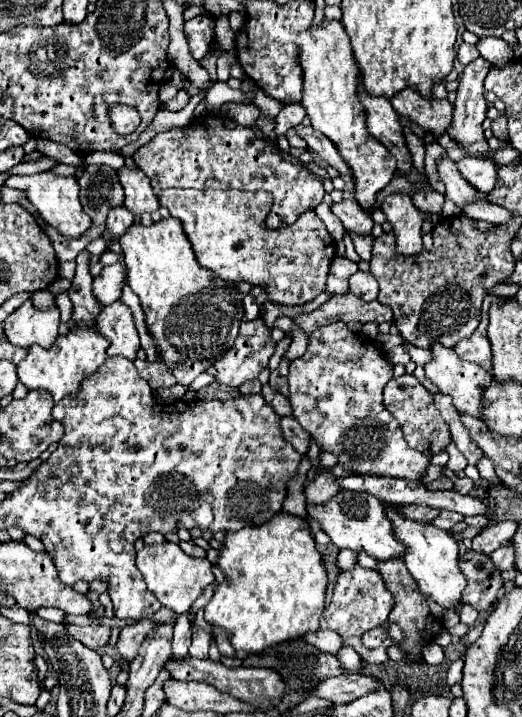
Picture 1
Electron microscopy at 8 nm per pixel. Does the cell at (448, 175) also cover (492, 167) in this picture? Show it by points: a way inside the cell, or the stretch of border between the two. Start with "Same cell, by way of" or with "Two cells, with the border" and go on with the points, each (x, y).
Two cells, with the border (456, 163), (457, 171), (460, 171), (460, 174), (466, 180), (468, 180), (468, 182), (472, 184), (474, 188), (477, 188), (477, 191), (489, 193)

